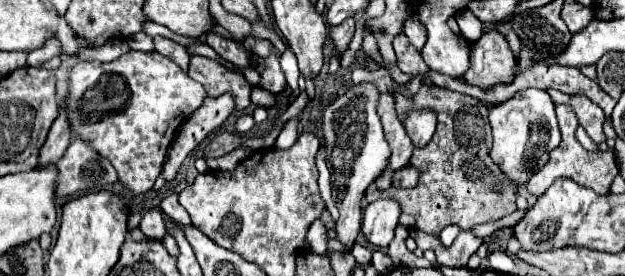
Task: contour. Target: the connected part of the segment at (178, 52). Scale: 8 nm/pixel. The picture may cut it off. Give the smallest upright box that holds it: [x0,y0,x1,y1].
[155,37,189,73]

